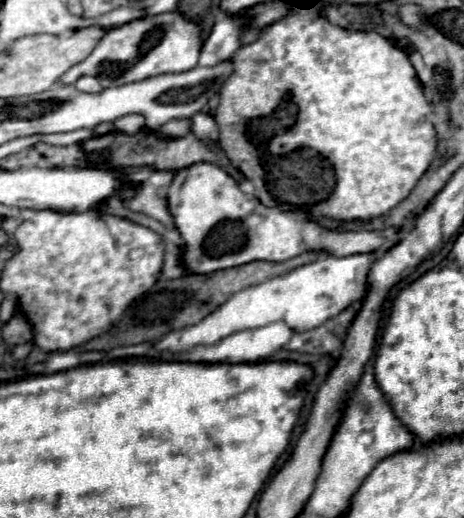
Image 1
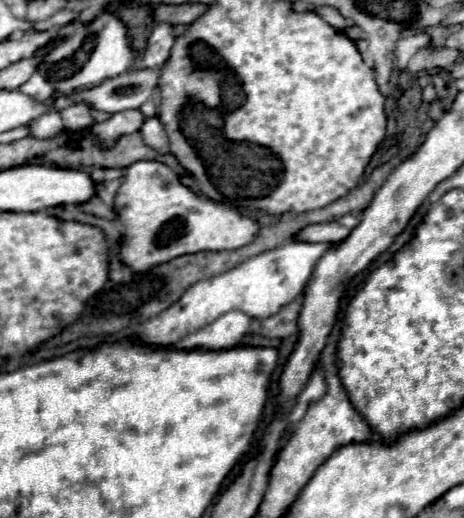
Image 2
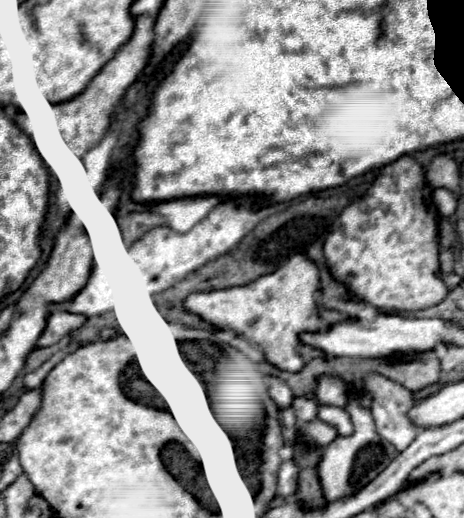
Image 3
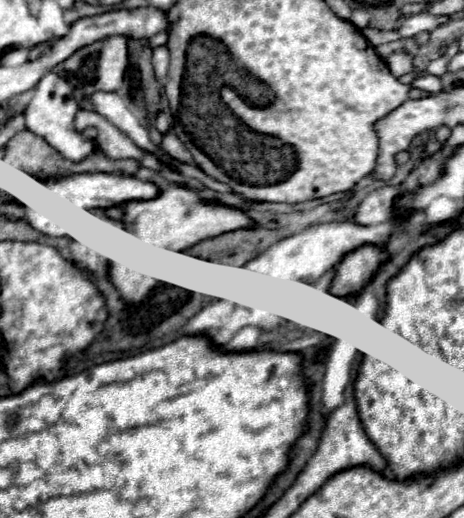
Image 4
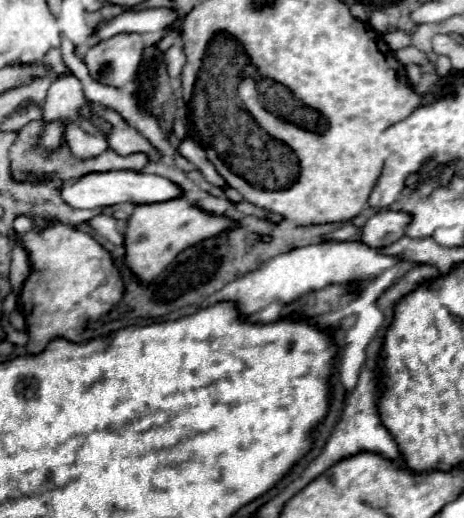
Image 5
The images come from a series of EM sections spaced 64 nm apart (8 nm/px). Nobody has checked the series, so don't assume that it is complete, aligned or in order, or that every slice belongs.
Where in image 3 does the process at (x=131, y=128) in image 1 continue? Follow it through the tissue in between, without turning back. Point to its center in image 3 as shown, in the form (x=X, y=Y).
(x=347, y=462)

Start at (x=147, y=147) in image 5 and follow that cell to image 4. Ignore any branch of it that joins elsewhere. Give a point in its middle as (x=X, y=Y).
(x=110, y=141)

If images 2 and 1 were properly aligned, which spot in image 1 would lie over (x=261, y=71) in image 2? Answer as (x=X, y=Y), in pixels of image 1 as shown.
(x=317, y=82)

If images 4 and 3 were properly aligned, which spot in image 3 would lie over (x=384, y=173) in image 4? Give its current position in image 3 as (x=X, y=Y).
(x=43, y=361)

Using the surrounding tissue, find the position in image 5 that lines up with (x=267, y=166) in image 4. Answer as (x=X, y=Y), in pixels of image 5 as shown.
(x=275, y=173)

